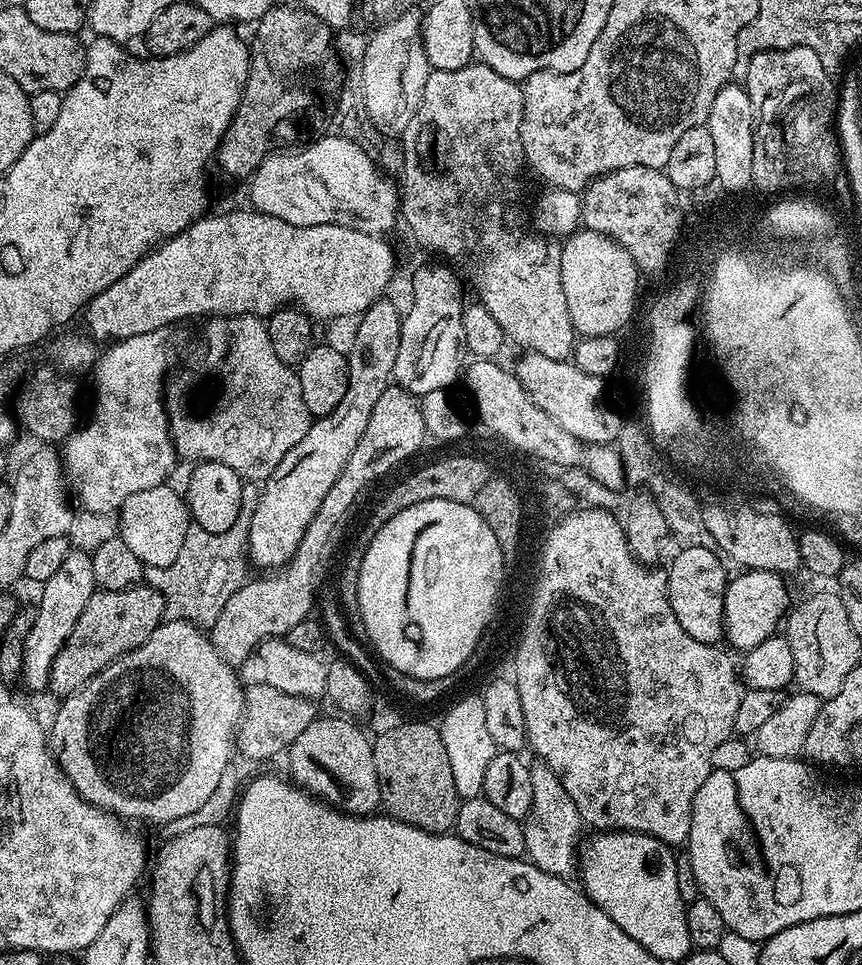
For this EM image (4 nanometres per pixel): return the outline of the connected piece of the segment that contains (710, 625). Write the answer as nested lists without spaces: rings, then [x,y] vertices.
[[[702,546],[681,547],[676,553],[672,565],[666,568],[674,618],[678,618],[678,626],[682,626],[690,638],[700,644],[719,645],[724,640],[724,591],[728,589],[730,579],[729,573],[724,573],[725,561]]]

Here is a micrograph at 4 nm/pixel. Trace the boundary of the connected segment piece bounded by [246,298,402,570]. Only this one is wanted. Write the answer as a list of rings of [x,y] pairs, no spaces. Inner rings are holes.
[[[388,298],[375,300],[359,317],[356,337],[352,340],[352,349],[347,349],[348,385],[342,402],[334,406],[328,416],[313,419],[306,430],[306,438],[298,446],[290,446],[286,458],[276,471],[263,481],[260,488],[257,509],[251,519],[247,559],[257,564],[260,570],[283,568],[288,559],[298,550],[310,518],[322,506],[322,498],[330,494],[330,486],[338,482],[338,474],[346,466],[350,454],[358,446],[358,438],[370,423],[370,413],[378,403],[382,390],[386,390],[394,380],[394,358],[398,358],[400,345],[401,309],[396,309]]]

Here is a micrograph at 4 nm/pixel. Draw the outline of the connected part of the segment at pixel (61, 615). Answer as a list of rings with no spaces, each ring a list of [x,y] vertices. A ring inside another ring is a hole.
[[[70,550],[66,554],[66,562],[62,562],[62,566],[58,566],[54,575],[39,589],[40,604],[34,618],[34,627],[30,629],[30,634],[26,634],[24,643],[22,680],[30,687],[42,690],[48,688],[50,670],[54,666],[54,658],[58,658],[58,650],[62,650],[66,638],[70,638],[70,630],[74,630],[74,622],[78,622],[82,610],[86,610],[86,602],[90,602],[98,590],[92,569],[91,555],[87,551]]]

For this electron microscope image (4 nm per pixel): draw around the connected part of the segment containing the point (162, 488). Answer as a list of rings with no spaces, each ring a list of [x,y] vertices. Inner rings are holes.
[[[162,483],[150,490],[138,490],[138,494],[130,494],[130,498],[126,498],[126,502],[118,510],[118,536],[130,546],[131,553],[152,570],[170,566],[174,562],[190,525],[185,497],[168,487],[167,483]]]

